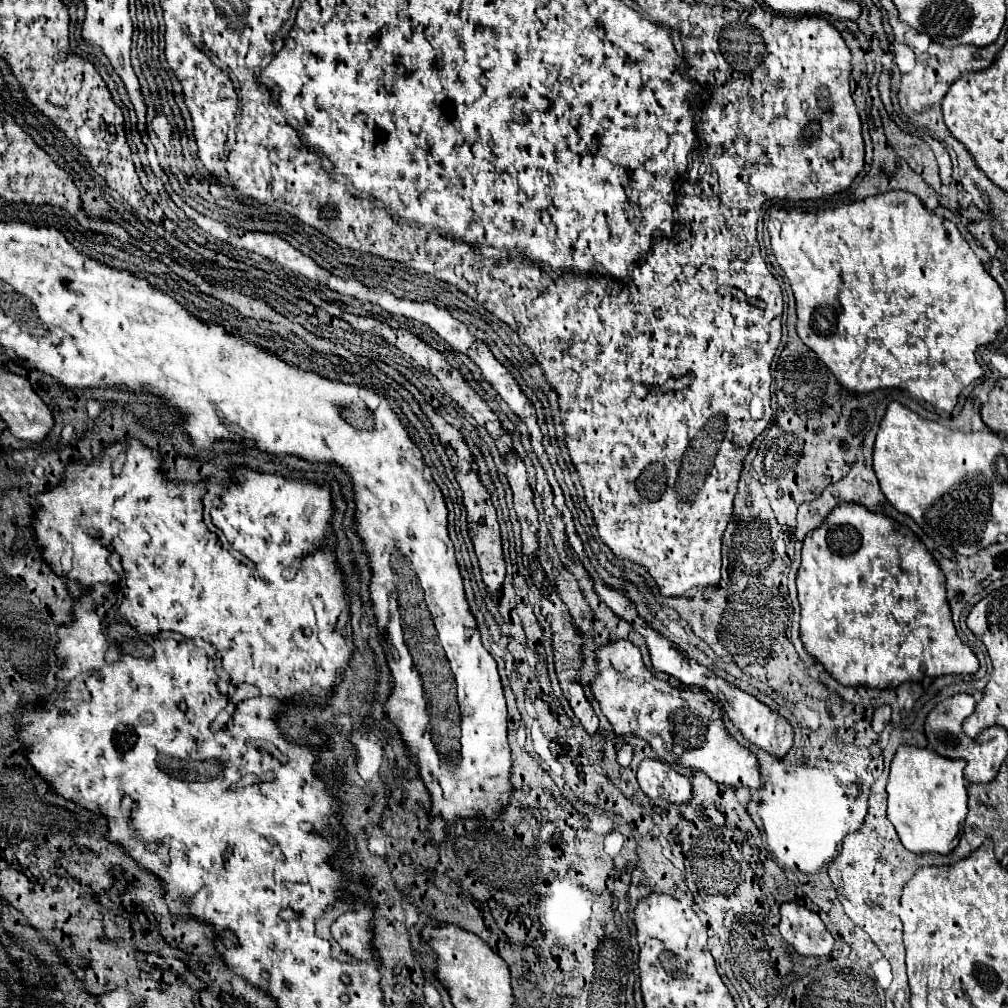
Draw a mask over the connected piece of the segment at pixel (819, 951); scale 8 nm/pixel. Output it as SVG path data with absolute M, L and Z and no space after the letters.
M796 902L780 906L780 934L802 956L828 956L834 946L832 934L820 916Z

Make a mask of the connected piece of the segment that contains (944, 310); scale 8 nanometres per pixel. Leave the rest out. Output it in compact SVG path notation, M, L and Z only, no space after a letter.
M886 192L878 196L870 196L864 200L856 200L852 204L842 204L822 210L797 212L776 208L768 213L767 229L772 238L772 252L776 262L784 270L786 278L790 280L794 298L796 298L796 330L802 342L818 354L818 358L830 368L830 372L838 378L838 382L852 392L874 392L878 388L902 388L908 390L914 398L926 400L928 404L952 412L960 392L974 380L984 376L976 360L976 352L980 346L990 344L998 338L1006 322L1006 302L998 282L984 270L980 258L972 252L966 238L960 234L954 222L936 216L934 212L926 210L918 196L910 196L910 192Z

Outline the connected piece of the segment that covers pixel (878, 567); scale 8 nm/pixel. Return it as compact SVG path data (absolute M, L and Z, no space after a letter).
M862 504L834 508L822 526L806 534L796 584L802 608L800 638L840 684L890 690L904 682L922 682L924 676L976 674L980 668L976 654L958 638L954 628L942 570L908 526L884 514L870 512Z

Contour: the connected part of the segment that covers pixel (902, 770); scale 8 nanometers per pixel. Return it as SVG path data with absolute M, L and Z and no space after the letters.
M902 744L898 746L892 764L890 764L890 776L886 784L888 792L888 820L894 824L900 842L916 854L924 852L936 852L936 854L948 854L956 848L960 840L960 828L968 814L968 796L966 796L966 780L962 776L964 760L946 760L944 756L938 756L936 752L930 752L928 748L916 748Z

